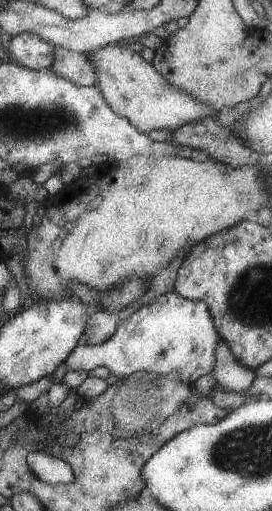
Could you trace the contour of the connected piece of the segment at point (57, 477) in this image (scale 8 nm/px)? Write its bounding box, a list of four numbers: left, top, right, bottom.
[27,451,75,485]

